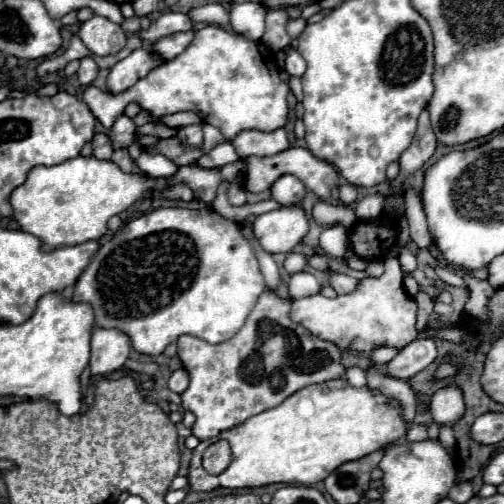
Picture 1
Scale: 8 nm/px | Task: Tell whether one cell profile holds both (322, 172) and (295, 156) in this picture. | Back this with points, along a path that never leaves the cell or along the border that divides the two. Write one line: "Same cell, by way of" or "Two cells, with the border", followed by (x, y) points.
Same cell, by way of (321, 171)

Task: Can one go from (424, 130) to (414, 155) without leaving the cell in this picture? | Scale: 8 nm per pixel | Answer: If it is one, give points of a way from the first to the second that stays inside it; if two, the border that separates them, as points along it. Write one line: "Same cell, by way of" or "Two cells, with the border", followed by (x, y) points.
Same cell, by way of (415, 151)

